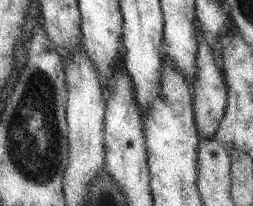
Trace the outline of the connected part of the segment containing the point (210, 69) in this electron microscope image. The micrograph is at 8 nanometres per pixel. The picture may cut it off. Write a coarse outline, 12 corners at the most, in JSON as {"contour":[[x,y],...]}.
{"contour":[[195,24],[191,105],[198,138],[210,142],[227,94],[222,72]]}

